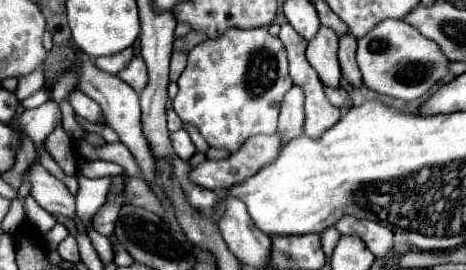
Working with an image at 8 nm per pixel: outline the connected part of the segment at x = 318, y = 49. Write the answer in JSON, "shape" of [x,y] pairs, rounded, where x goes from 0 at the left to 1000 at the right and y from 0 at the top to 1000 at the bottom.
{"shape":[[[689,100],[659,174],[663,241],[680,263],[693,315],[710,315],[719,330],[727,322],[732,293],[732,256],[723,226],[723,152],[727,144],[706,100]]]}

